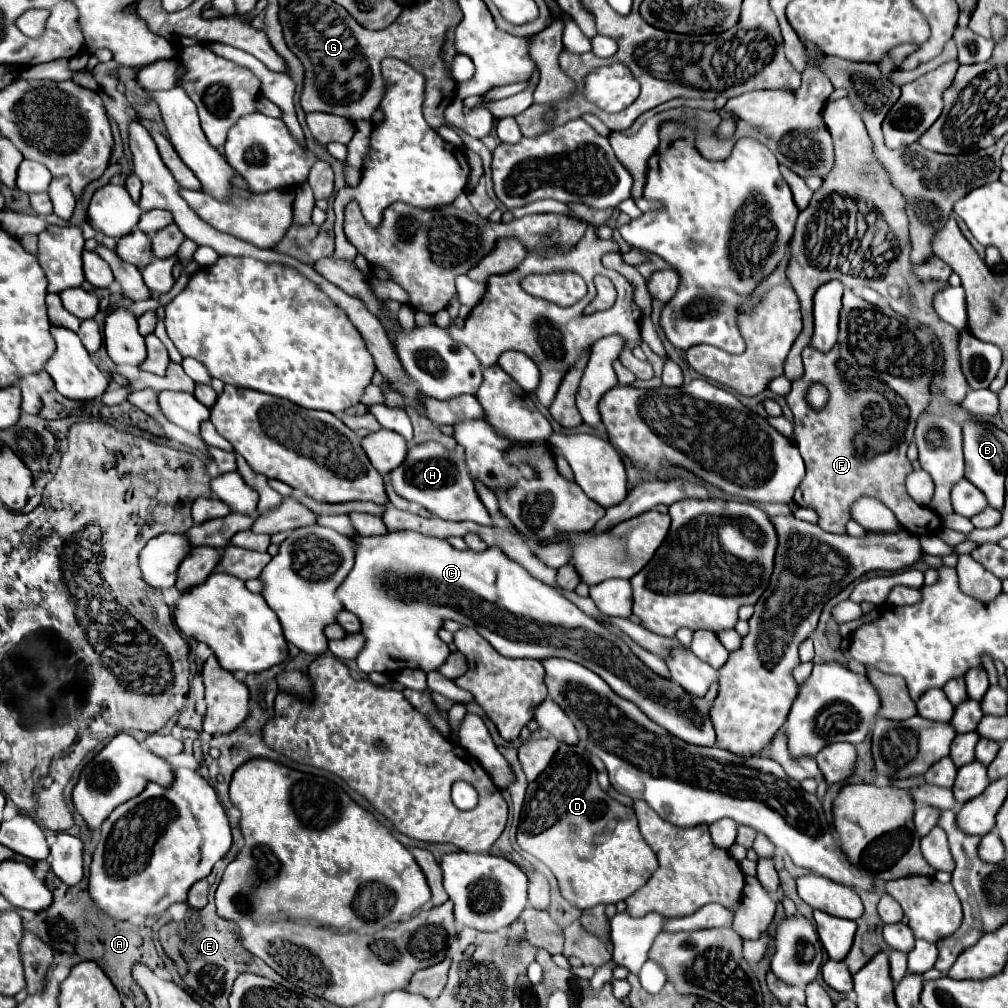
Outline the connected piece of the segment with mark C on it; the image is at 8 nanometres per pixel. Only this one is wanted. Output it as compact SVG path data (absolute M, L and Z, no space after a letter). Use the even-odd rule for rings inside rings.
M393 531L381 537L355 537L357 553L355 553L355 567L347 575L347 579L339 585L337 597L343 607L355 613L361 621L361 633L367 637L363 651L357 655L357 665L363 673L393 673L401 669L423 669L433 671L435 667L447 661L447 644L437 639L439 625L445 620L456 621L463 626L471 626L484 637L496 651L510 658L529 658L543 661L549 657L569 659L581 663L583 667L595 671L617 695L625 697L627 701L635 703L647 717L667 729L671 735L701 747L715 745L715 731L709 719L709 701L695 699L687 695L675 681L657 677L645 665L641 669L641 661L631 653L627 643L609 629L603 627L597 619L583 613L575 607L567 597L563 597L555 587L535 579L527 569L519 563L509 559L499 547L489 547L483 553L473 551L457 551L447 541L425 537L415 531ZM482 625L493 625L493 631Z

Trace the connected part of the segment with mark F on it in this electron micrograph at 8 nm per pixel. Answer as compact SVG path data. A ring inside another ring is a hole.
M849 287L843 291L843 309L839 319L839 341L827 351L815 351L813 347L803 349L805 375L793 381L791 393L785 397L789 409L793 411L795 423L795 443L807 467L805 479L795 491L795 501L799 507L809 507L819 515L817 525L827 533L845 533L847 521L851 521L851 505L861 497L875 497L885 503L899 523L913 535L937 535L941 529L941 519L935 511L917 505L905 491L905 477L911 473L911 463L905 455L907 445L913 441L915 421L929 403L929 383L935 373L937 345L931 329L915 323L915 319L905 319L893 309L879 309ZM811 383L823 383L829 391L827 407L813 409L807 403L807 391Z

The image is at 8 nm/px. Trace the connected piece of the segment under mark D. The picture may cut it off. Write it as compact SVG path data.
M559 745L549 767L529 783L523 813L517 827L519 847L553 871L563 899L577 909L625 901L657 869L657 857L639 833L635 811L613 801L599 787L583 745Z

